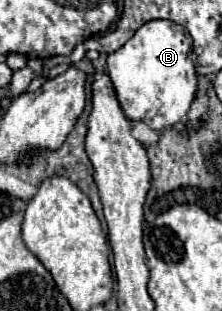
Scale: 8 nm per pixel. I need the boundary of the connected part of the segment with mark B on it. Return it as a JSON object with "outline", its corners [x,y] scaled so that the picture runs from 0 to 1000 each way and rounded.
{"outline":[[[770,64],[653,71],[599,122],[482,186],[482,238],[509,264],[545,354],[590,386],[635,386],[689,418],[788,399],[878,412],[905,392],[851,386],[842,360],[887,296],[887,238],[860,193],[860,109]]]}

